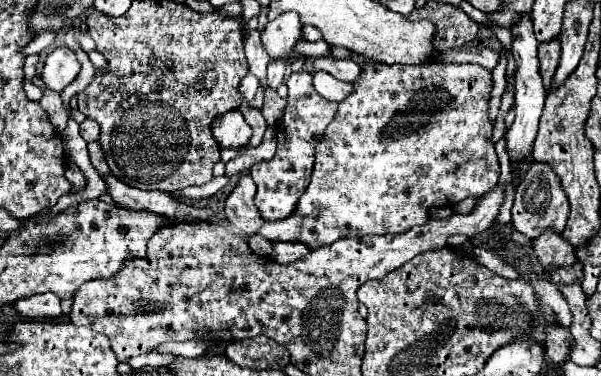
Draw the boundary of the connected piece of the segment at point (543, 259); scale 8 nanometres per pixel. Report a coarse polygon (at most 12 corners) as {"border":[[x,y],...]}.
{"border":[[547,227],[531,239],[543,273],[577,263],[573,245]]}

